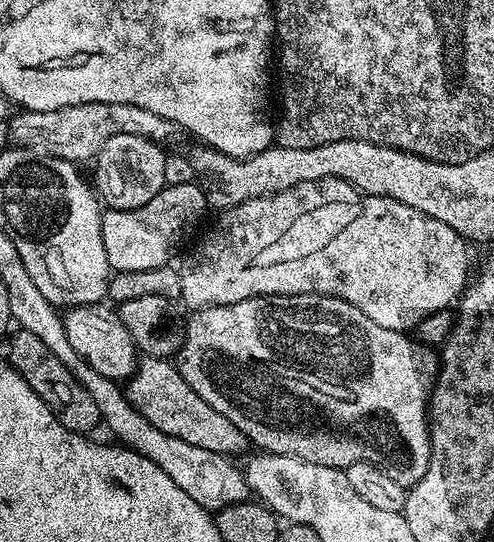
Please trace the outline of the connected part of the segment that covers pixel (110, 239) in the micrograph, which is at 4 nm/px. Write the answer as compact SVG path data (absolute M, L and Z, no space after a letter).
M199 183L166 185L140 208L107 209L102 216L102 235L110 251L110 265L115 271L146 271L159 263L167 263L170 250L178 247L201 222L209 202Z

